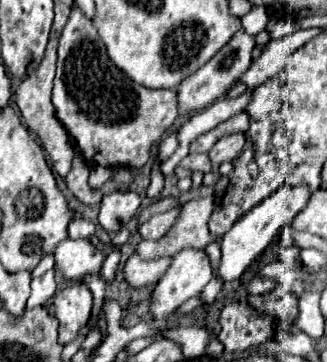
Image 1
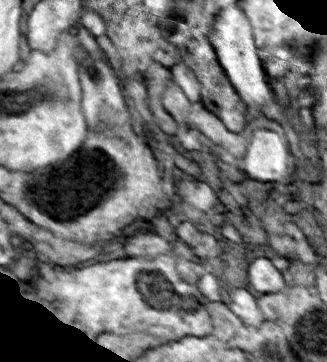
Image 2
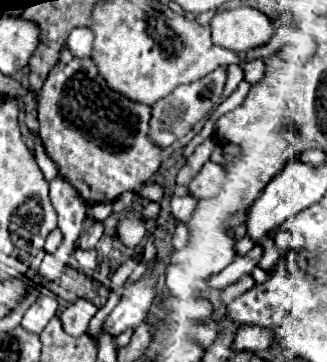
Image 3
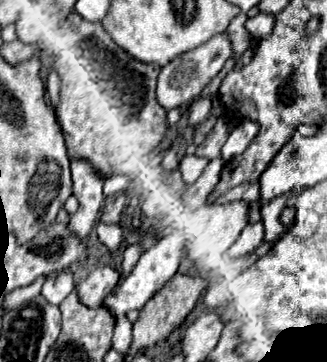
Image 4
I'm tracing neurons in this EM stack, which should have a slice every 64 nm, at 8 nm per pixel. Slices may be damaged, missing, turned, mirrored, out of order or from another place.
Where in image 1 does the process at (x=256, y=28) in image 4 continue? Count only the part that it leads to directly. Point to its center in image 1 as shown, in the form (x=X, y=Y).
(x=274, y=55)

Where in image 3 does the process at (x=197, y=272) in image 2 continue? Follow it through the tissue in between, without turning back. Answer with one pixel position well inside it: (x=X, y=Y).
(x=54, y=240)

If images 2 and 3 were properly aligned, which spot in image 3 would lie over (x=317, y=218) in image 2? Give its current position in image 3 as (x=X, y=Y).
(x=151, y=347)

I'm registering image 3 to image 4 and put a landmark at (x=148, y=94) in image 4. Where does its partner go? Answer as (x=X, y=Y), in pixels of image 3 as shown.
(x=136, y=138)

